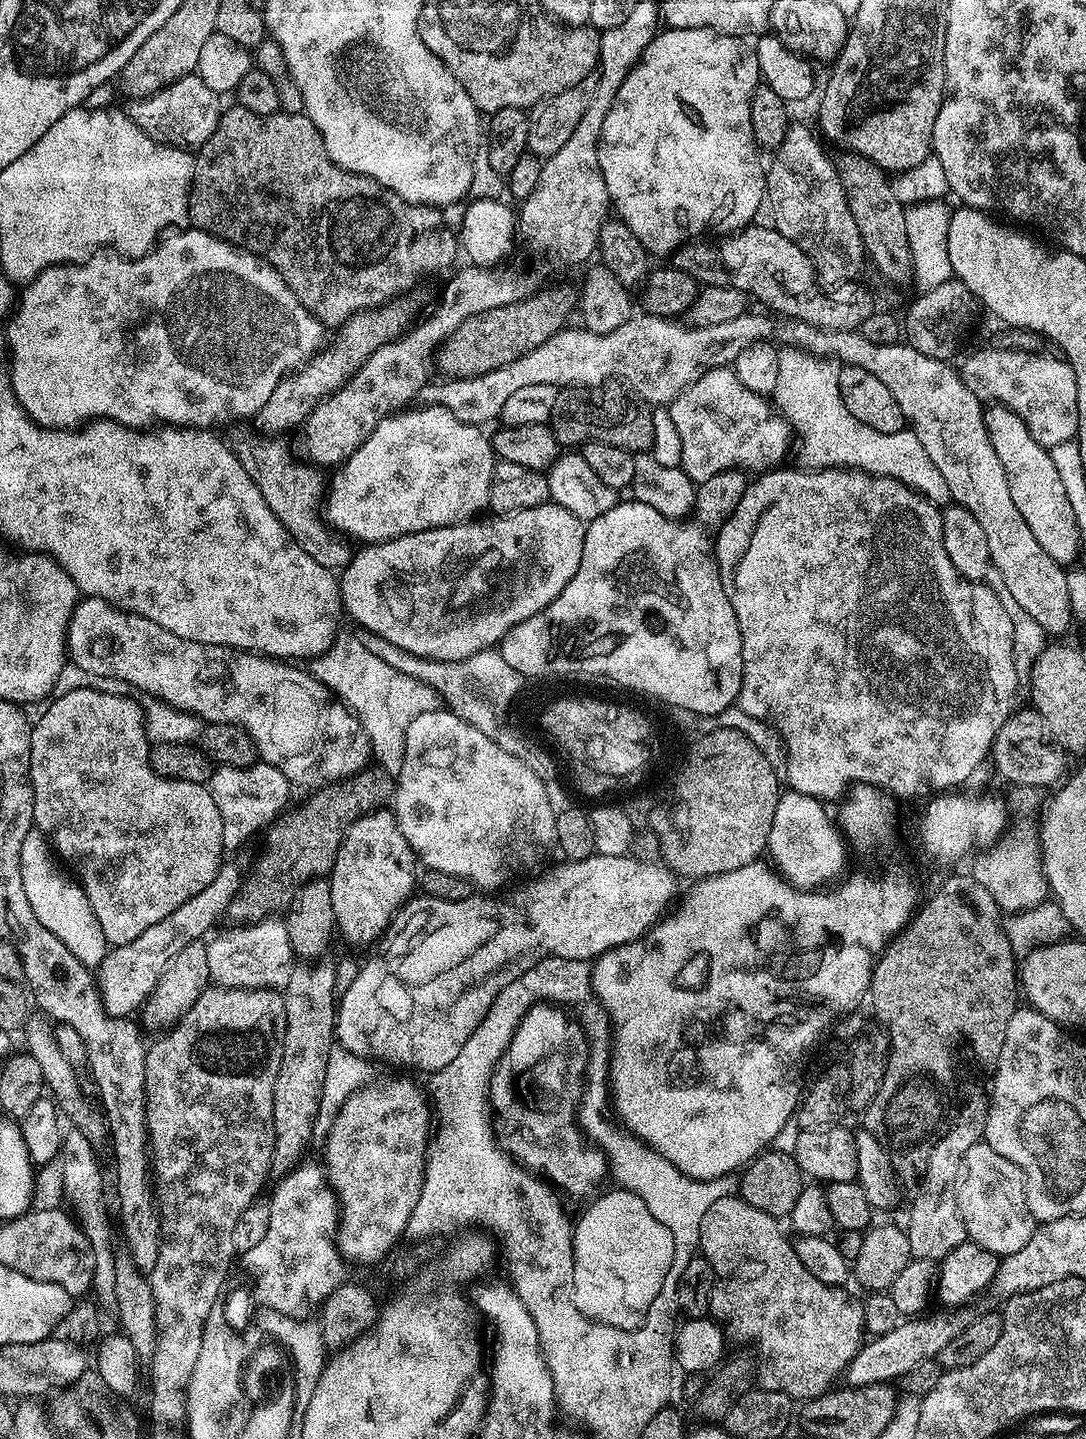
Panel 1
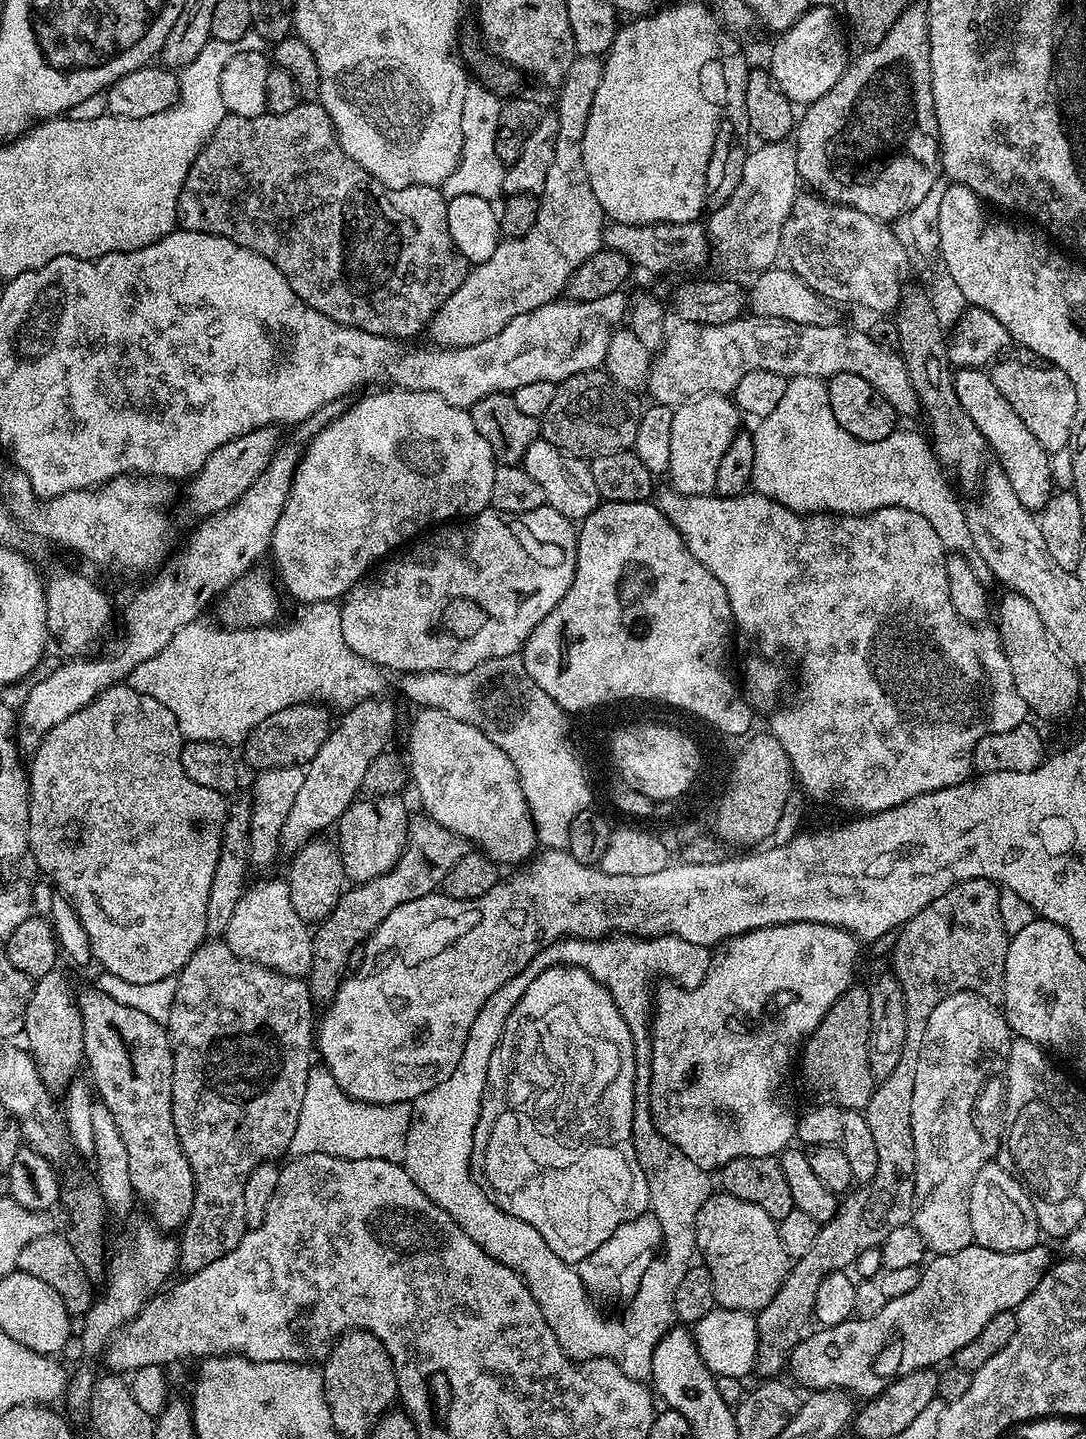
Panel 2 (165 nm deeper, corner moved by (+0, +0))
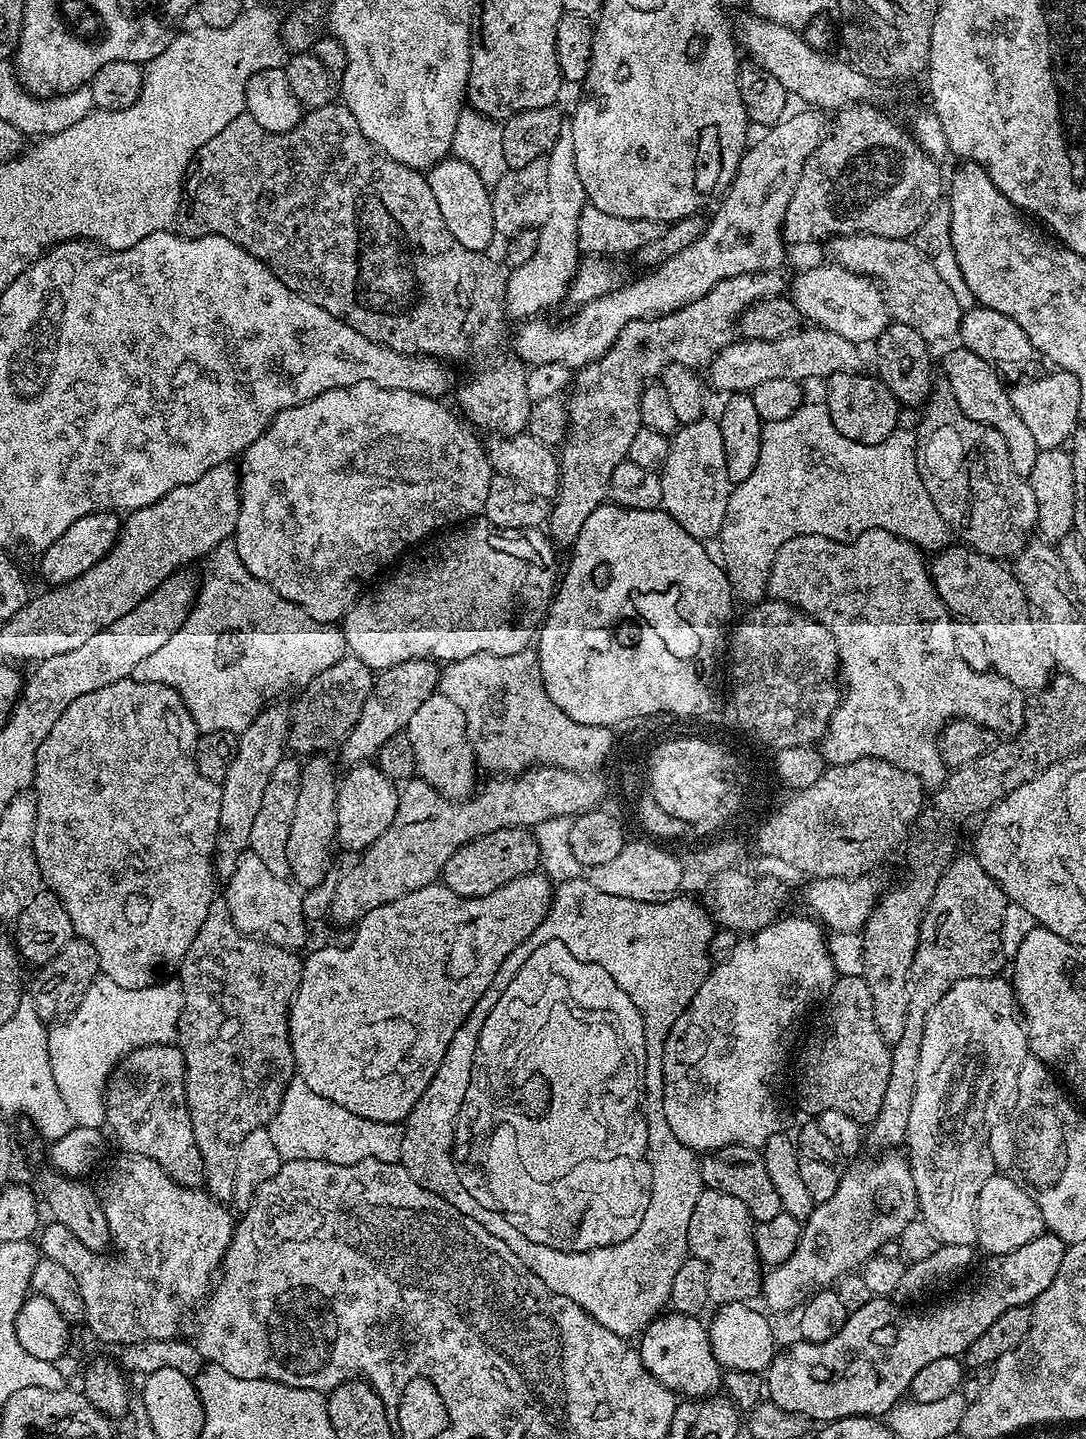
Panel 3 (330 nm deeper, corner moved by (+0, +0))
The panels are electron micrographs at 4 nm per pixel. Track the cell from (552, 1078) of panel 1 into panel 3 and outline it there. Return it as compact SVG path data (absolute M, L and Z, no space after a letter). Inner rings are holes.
M555 940L538 946L538 950L534 950L534 954L530 954L530 958L526 958L522 970L518 970L518 974L514 974L510 986L506 986L506 990L500 994L498 1006L494 1006L494 1010L490 1010L490 1018L486 1018L486 1022L482 1026L482 1034L472 1063L470 1086L466 1090L466 1098L462 1102L460 1113L456 1119L456 1142L452 1145L452 1161L456 1163L456 1169L462 1178L462 1186L466 1186L466 1190L470 1190L470 1194L474 1194L474 1198L478 1198L478 1202L482 1202L482 1206L498 1210L510 1222L514 1222L514 1227L517 1230L522 1230L522 1234L526 1234L534 1242L542 1242L542 1246L554 1246L554 1250L585 1252L595 1248L609 1248L612 1244L630 1238L630 1234L634 1234L634 1230L638 1230L638 1226L642 1226L642 1218L646 1214L646 1206L650 1202L650 1190L652 1189L652 1172L648 1168L647 1158L648 1135L646 1134L646 1118L644 1117L645 1058L646 1034L644 1033L642 1014L638 1010L638 1006L634 1006L634 1002L630 1002L630 994L626 994L626 990L622 990L622 986L618 986L618 982L614 982L614 978L610 978L610 974L606 974L606 970L602 970L602 966L580 959L571 948L567 948L562 942Z

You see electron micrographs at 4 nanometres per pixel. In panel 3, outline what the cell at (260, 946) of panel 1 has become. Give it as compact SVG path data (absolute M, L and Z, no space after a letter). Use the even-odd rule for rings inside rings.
M249 850L240 855L238 866L234 866L234 874L226 881L226 888L230 918L240 932L274 946L303 949L310 924L304 915L301 893L285 877L270 874L270 869L258 859L258 854Z

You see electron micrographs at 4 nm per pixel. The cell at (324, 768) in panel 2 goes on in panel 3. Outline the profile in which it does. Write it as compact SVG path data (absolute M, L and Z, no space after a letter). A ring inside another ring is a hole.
M434 660L398 662L398 666L383 669L373 679L370 698L366 698L366 706L362 706L362 714L358 714L354 730L350 730L344 743L339 745L338 752L344 755L345 765L355 766L371 761L386 738L407 729L418 706L434 695L439 686L440 668Z

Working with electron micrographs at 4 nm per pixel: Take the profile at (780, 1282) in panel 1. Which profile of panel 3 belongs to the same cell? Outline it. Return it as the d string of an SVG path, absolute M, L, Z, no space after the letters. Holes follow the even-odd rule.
M705 1188L694 1206L694 1214L690 1214L688 1251L708 1267L708 1299L713 1305L748 1302L752 1295L756 1296L761 1291L762 1265L754 1246L753 1231L753 1218L740 1199L722 1194L716 1188Z

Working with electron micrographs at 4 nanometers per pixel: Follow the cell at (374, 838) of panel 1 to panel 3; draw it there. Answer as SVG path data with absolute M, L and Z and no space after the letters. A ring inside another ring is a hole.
M365 762L349 767L348 773L341 775L336 790L336 805L338 806L338 826L336 827L336 842L342 849L359 854L368 848L382 834L386 826L394 822L394 813L398 810L397 781L386 778L382 770L375 763Z

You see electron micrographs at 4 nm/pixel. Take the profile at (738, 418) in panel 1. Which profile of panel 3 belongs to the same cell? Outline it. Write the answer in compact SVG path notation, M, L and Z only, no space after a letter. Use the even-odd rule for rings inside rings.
M708 419L691 420L677 427L668 445L664 467L659 469L663 511L669 512L686 534L701 542L708 542L711 536L719 537L730 491L722 430L715 419Z

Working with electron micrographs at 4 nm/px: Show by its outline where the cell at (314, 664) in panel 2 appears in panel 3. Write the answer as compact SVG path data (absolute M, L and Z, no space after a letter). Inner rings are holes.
M235 539L222 541L213 552L208 553L203 565L208 577L199 585L196 602L192 605L182 626L150 658L142 658L134 666L131 679L138 682L158 682L178 690L190 718L194 718L200 732L244 732L261 710L269 707L284 687L299 690L310 683L322 670L330 670L334 662L346 655L344 633L336 624L320 624L306 614L294 602L282 598L269 584L254 578L242 566L238 558Z

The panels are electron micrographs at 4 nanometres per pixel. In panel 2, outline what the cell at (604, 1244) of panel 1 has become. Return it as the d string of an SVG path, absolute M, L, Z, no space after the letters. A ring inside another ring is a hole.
M637 1214L633 1220L626 1221L606 1242L586 1258L582 1258L579 1264L575 1265L576 1274L580 1277L584 1288L593 1297L605 1296L612 1300L615 1296L632 1296L641 1291L646 1279L644 1271L652 1260L652 1255L658 1252L661 1247L664 1235L660 1219L651 1214Z

